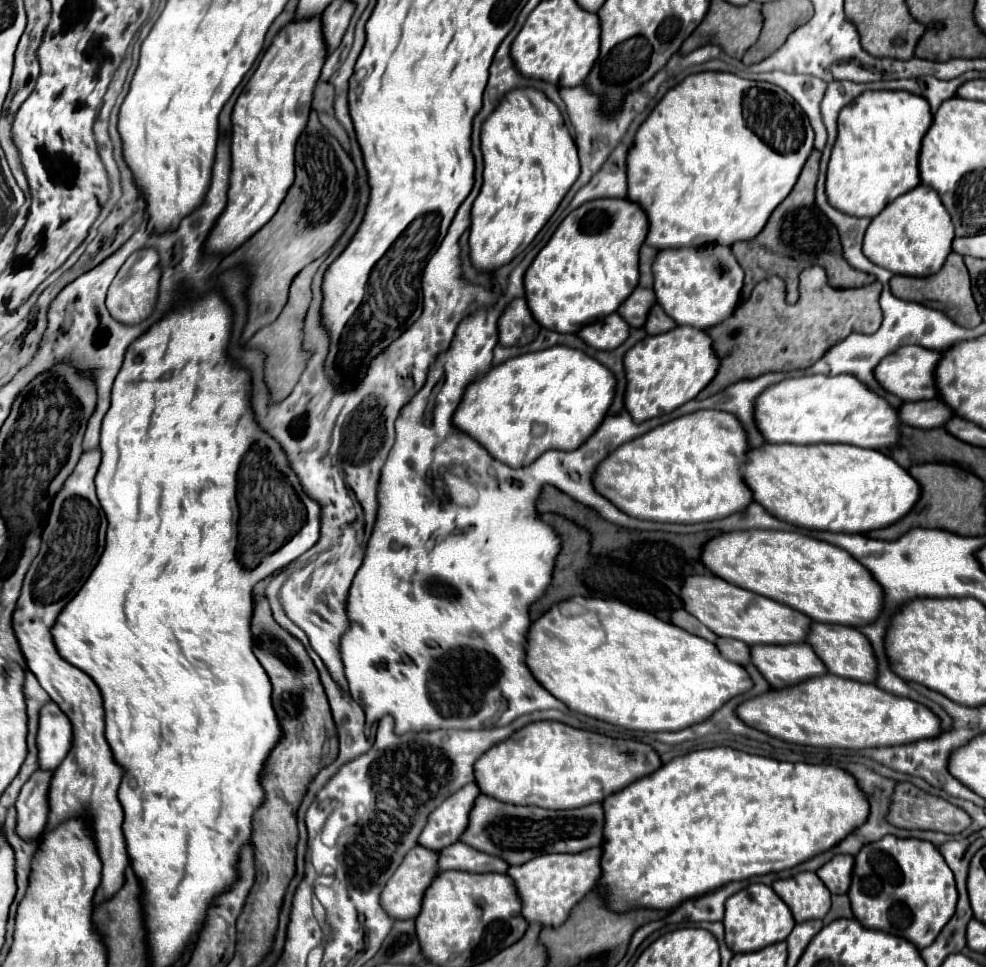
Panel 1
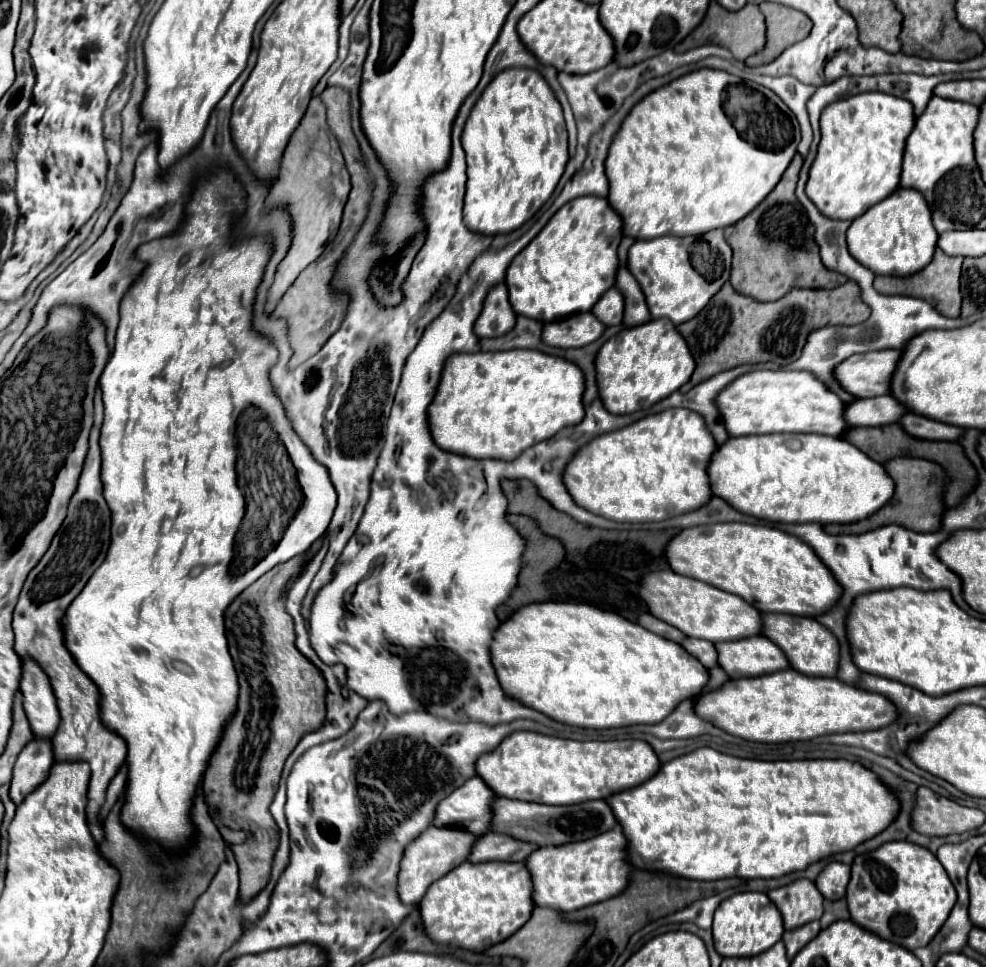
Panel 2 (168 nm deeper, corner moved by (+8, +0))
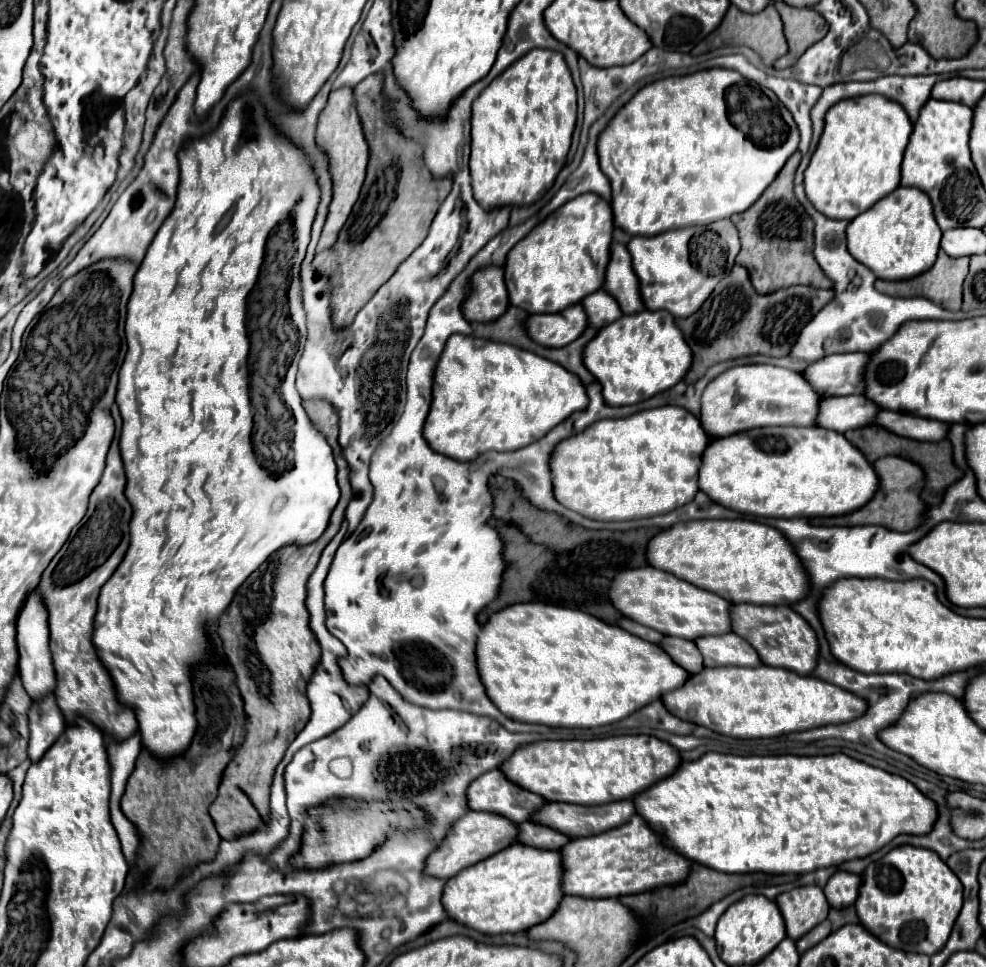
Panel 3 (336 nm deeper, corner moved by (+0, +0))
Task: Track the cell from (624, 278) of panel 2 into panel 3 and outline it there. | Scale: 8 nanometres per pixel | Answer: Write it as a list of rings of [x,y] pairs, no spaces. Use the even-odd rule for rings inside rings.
[[[613,242],[611,246],[611,262],[607,266],[603,290],[615,296],[623,314],[635,314],[645,310],[641,290],[639,290],[639,278],[633,272],[631,254],[623,244]]]

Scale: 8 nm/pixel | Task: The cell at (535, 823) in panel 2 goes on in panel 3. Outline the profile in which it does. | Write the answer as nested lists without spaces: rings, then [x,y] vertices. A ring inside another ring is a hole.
[[[619,800],[619,802],[609,802],[603,806],[577,806],[577,804],[561,804],[561,802],[551,802],[551,804],[543,804],[537,812],[533,812],[533,816],[529,818],[535,824],[547,826],[551,830],[557,830],[569,838],[581,838],[581,836],[593,836],[593,834],[601,834],[605,830],[623,826],[625,822],[629,822],[629,818],[635,814],[635,804],[631,800]]]

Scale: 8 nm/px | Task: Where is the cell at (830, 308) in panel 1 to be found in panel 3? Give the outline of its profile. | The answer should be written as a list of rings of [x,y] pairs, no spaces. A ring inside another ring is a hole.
[[[743,266],[733,270],[715,286],[705,304],[689,318],[677,318],[687,344],[693,350],[693,366],[685,376],[685,382],[697,382],[707,368],[719,362],[763,354],[781,358],[791,352],[801,330],[835,298],[833,290],[817,290],[811,286],[791,286],[767,296],[759,296],[749,282]]]

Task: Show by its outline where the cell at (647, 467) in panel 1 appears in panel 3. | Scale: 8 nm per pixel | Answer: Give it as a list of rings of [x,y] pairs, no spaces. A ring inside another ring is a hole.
[[[661,406],[661,408],[651,408],[651,410],[643,410],[637,412],[629,418],[619,418],[619,420],[605,420],[605,422],[595,422],[589,430],[559,442],[557,450],[553,452],[553,462],[551,462],[551,470],[553,470],[553,492],[559,498],[559,502],[579,514],[585,514],[587,518],[597,518],[597,520],[605,520],[605,522],[613,522],[613,520],[639,520],[639,518],[651,518],[651,516],[659,516],[659,514],[669,514],[685,504],[689,504],[695,494],[699,492],[699,468],[701,468],[701,456],[705,452],[705,448],[709,446],[709,436],[705,434],[705,430],[701,428],[701,422],[685,408],[681,406]]]

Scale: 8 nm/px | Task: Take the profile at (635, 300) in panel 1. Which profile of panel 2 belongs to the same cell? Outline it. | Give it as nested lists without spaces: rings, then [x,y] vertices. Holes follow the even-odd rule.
[[[609,288],[609,292],[601,296],[601,302],[597,302],[597,306],[593,306],[591,312],[595,314],[597,320],[605,322],[605,326],[621,326],[621,318],[623,318],[621,292],[617,288]]]

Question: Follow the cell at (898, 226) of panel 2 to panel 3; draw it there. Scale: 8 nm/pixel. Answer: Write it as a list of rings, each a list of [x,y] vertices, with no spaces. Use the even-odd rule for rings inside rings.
[[[907,186],[895,188],[847,226],[847,246],[853,258],[869,266],[883,280],[907,280],[927,272],[935,264],[939,242],[941,228],[933,218],[929,196],[923,190]]]

